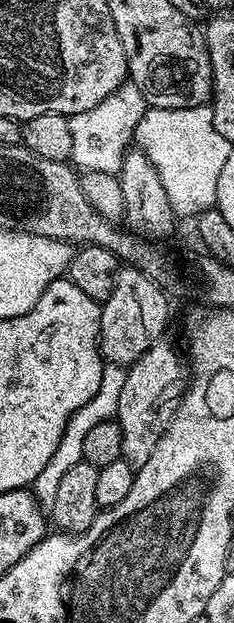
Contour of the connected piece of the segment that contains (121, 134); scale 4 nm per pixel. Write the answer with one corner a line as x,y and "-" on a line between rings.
126,81
114,93
110,93
106,101
94,105
94,109
86,109
86,113
69,115
71,162
81,172
97,171
119,176
124,155
133,144
136,126
138,121
142,121
145,110
146,104
142,93
138,93
133,83

